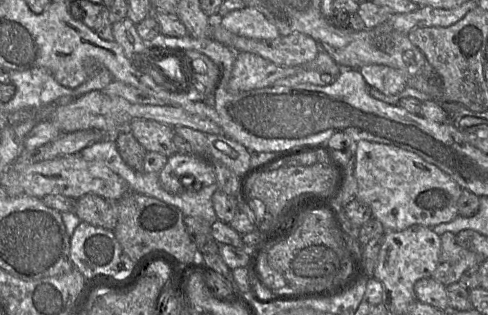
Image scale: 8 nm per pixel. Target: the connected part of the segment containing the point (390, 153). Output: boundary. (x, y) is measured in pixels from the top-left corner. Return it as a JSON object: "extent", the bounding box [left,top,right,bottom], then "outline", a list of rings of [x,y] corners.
{"extent":[355,140,463,231],"outline":[[[366,140],[358,141],[355,151],[355,179],[356,199],[371,209],[372,217],[380,221],[386,231],[402,231],[412,225],[432,228],[459,216],[457,202],[463,189],[438,167],[404,149]]]}

